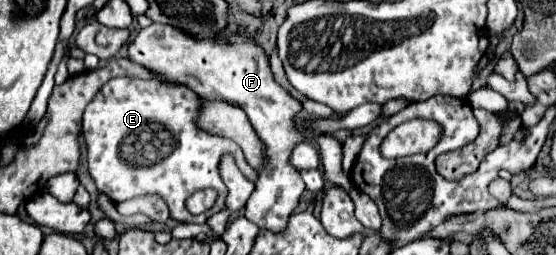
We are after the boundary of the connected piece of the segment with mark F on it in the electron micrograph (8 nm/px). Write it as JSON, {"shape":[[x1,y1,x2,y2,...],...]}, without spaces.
{"shape":[[154,24,134,36,128,46,128,58,162,74,168,82,188,86,202,98,226,100,246,112,254,130,268,148,268,166,260,172,256,188,246,204,246,218,262,230,282,232,288,216,298,206,300,194,304,192,304,182,298,170,288,164,290,150,294,144,302,142,302,134,294,128,302,104,274,82,262,48,254,46,250,38,234,36,228,40,224,34,198,42,172,26]]}

